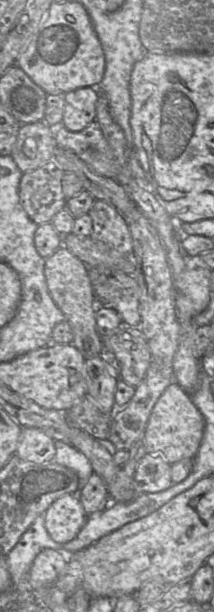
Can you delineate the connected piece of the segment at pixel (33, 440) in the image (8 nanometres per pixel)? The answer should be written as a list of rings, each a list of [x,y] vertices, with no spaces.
[[[22,427],[16,455],[24,461],[43,464],[53,461],[55,440],[40,429]]]

